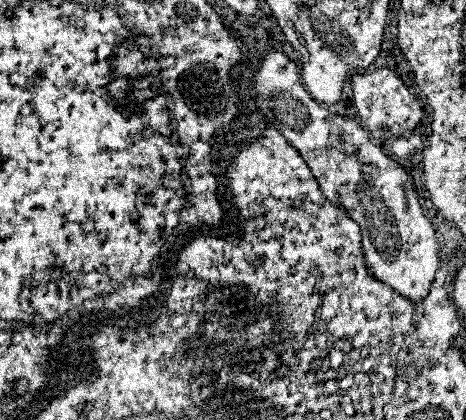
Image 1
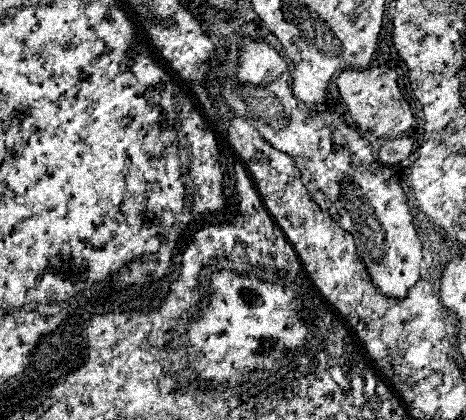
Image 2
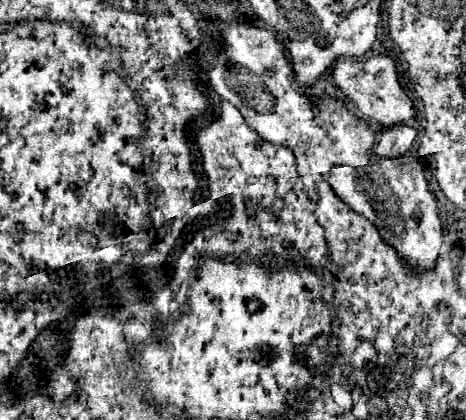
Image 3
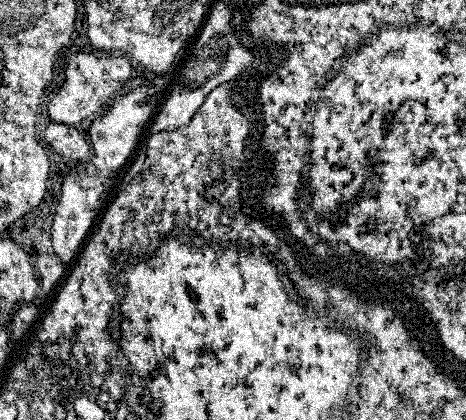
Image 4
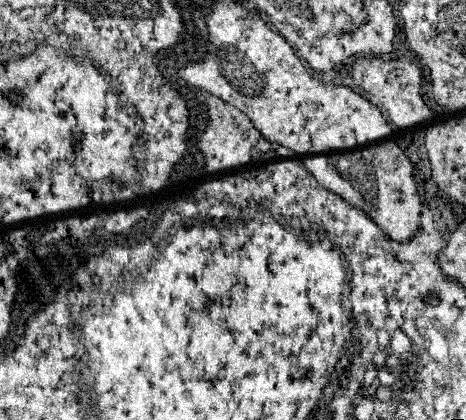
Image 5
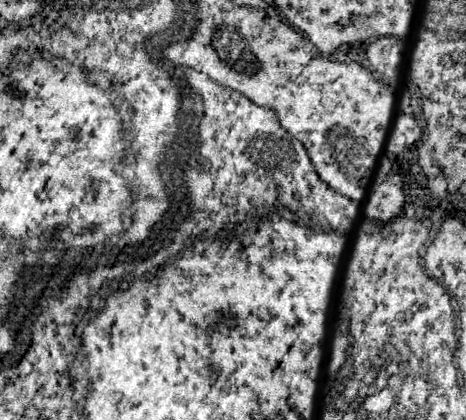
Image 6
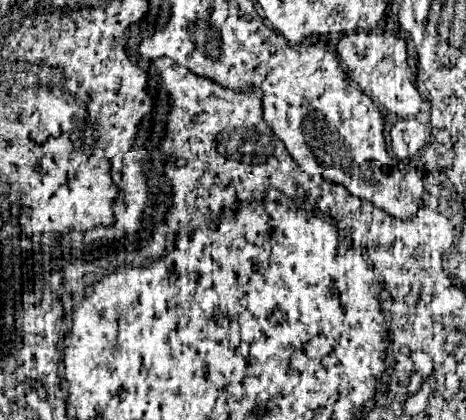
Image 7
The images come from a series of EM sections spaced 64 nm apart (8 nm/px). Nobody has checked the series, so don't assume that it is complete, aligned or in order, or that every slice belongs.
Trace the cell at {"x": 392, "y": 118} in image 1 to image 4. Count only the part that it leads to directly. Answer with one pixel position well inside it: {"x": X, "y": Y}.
{"x": 90, "y": 79}

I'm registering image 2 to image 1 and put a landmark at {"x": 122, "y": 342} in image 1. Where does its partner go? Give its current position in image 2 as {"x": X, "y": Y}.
{"x": 132, "y": 334}

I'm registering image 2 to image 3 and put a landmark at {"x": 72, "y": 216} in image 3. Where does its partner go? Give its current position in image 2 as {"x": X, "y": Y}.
{"x": 94, "y": 205}

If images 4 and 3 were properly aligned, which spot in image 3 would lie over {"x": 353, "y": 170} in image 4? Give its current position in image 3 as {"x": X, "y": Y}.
{"x": 92, "y": 177}

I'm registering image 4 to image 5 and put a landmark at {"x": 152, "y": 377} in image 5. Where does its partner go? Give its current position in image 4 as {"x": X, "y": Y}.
{"x": 307, "y": 379}

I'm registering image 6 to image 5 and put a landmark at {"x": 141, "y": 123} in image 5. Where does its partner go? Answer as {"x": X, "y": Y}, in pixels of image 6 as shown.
{"x": 146, "y": 111}

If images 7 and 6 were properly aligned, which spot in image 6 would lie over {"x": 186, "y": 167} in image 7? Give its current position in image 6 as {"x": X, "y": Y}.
{"x": 191, "y": 169}

